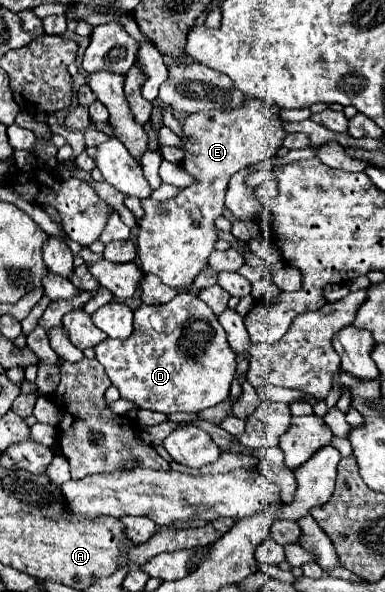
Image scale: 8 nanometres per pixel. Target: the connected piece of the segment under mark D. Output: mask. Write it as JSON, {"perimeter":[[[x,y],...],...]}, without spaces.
{"perimeter":[[[179,293],[163,305],[141,305],[135,309],[135,329],[127,339],[105,339],[95,345],[95,357],[105,367],[107,377],[119,389],[121,397],[135,403],[139,409],[159,413],[201,413],[229,397],[229,387],[235,377],[235,353],[229,347],[227,333],[217,321],[217,315],[207,303],[191,293]]]}

